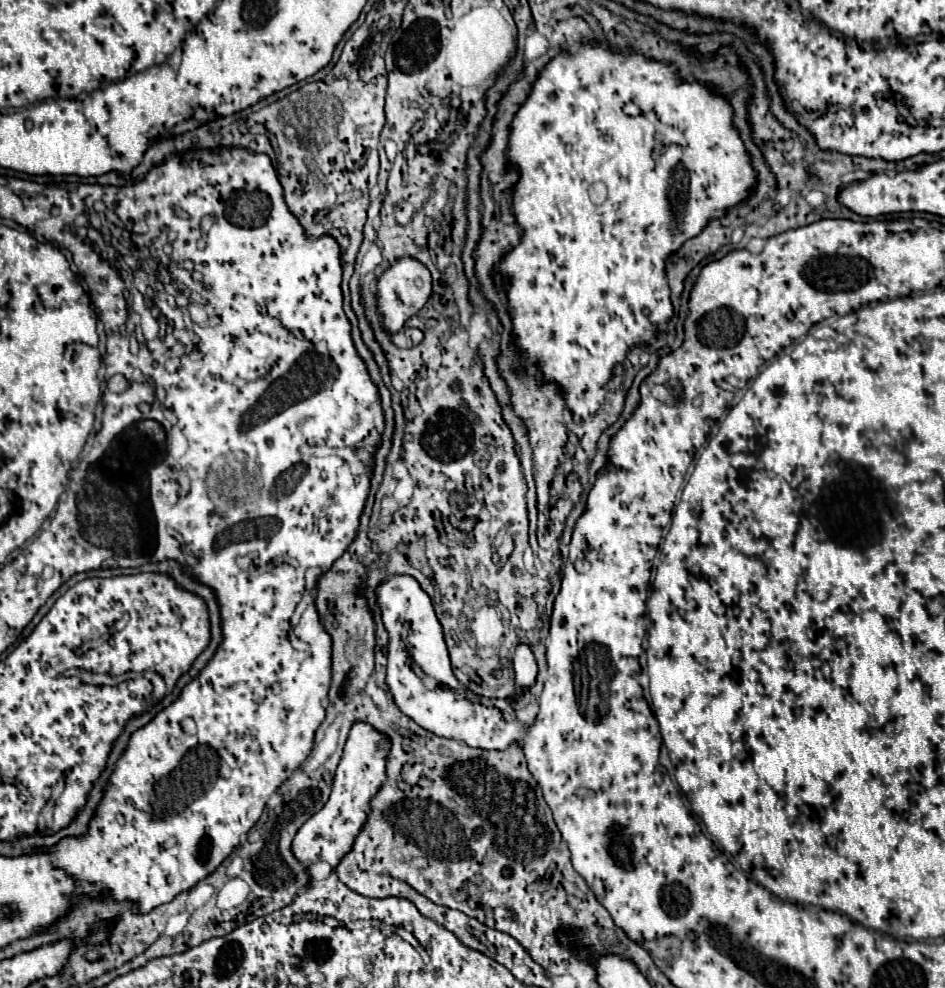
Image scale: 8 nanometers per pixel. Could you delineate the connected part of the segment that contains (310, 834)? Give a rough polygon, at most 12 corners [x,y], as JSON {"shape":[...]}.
{"shape":[[352,726],[330,800],[292,842],[308,870],[352,848],[388,740]]}

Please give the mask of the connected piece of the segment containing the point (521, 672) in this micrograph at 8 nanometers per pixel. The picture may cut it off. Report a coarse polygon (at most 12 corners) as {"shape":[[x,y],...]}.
{"shape":[[526,644],[516,648],[514,698],[536,682],[536,660]]}

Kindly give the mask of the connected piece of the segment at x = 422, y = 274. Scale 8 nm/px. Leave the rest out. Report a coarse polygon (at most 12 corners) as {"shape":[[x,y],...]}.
{"shape":[[398,258],[376,278],[376,310],[394,336],[432,294],[430,270]]}

